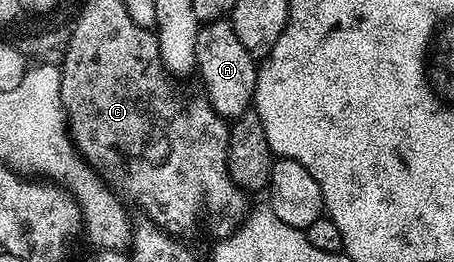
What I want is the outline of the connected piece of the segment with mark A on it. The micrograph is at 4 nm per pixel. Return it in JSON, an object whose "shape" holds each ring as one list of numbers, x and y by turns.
{"shape":[[228,19,203,24,196,35,196,73,202,76,204,96,224,119,237,119,251,112,258,82,256,58,240,43]]}

